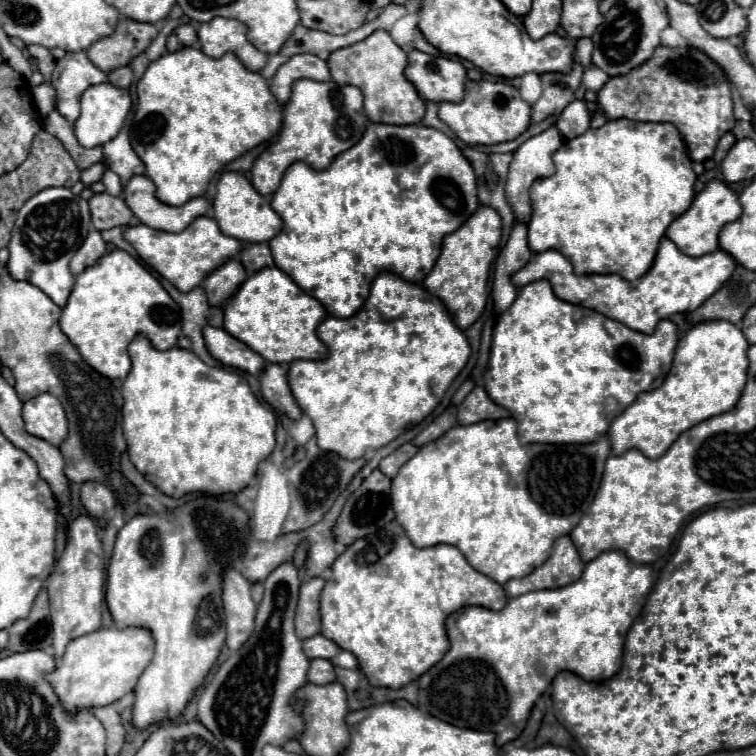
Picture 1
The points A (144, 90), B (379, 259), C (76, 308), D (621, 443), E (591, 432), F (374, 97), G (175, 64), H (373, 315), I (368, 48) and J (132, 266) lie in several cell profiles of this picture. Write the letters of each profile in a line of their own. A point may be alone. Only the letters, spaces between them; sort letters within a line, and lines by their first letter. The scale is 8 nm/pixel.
A G
B
C J
D
E
F I
H

